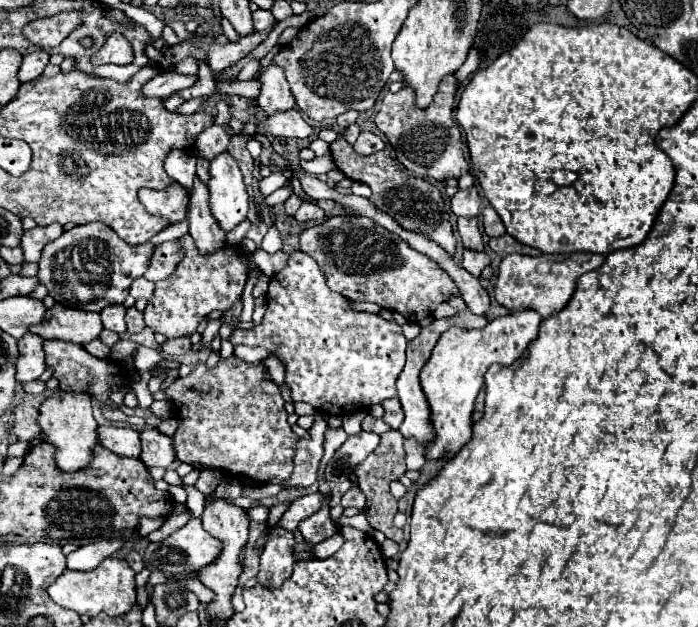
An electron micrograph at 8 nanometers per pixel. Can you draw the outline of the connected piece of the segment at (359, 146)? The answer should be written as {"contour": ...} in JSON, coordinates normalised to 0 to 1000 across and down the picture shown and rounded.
{"contour":[[[516,211],[513,223],[504,233],[516,249],[530,249],[533,242],[542,242],[544,236],[550,236],[550,226],[544,217],[533,214],[533,211]]]}

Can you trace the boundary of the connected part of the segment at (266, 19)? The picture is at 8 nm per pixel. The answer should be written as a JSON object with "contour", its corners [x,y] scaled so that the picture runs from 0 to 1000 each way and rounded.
{"contour":[[[367,16],[367,19],[361,19],[361,32],[364,32],[364,45],[367,48],[378,48],[378,45],[384,45],[384,41],[390,41],[395,35],[393,26],[390,26],[390,19],[384,19],[384,16]]]}

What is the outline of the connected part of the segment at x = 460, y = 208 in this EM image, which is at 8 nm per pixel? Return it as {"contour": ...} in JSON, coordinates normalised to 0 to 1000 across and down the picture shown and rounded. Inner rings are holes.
{"contour":[[[682,297],[668,300],[668,303],[656,300],[656,306],[648,313],[648,338],[653,344],[668,344],[668,348],[685,344],[685,338],[688,338],[688,313],[685,313]]]}

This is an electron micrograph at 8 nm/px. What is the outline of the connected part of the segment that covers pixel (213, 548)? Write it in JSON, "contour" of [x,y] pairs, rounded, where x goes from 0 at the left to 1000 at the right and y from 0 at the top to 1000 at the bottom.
{"contour":[[[275,823],[269,829],[269,836],[264,836],[258,845],[246,848],[241,858],[235,858],[229,864],[215,864],[206,880],[206,896],[209,896],[209,903],[215,900],[218,909],[229,909],[238,922],[252,922],[252,919],[264,919],[264,915],[266,919],[278,915],[287,903],[307,896],[312,880],[315,880],[315,864],[289,842],[289,833],[284,826]]]}

